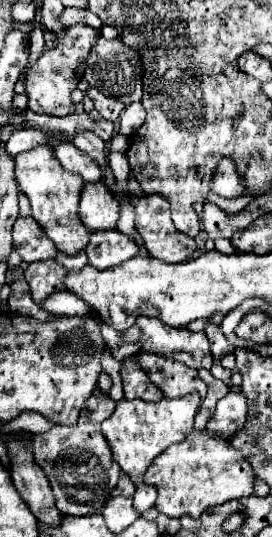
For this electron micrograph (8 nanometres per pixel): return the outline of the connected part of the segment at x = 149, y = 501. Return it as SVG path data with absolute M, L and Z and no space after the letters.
M190 394L186 398L170 400L162 398L156 404L144 402L144 400L120 400L116 402L114 414L102 422L102 432L112 448L114 462L122 468L124 474L136 484L136 494L134 494L134 508L138 512L144 512L154 506L154 500L158 496L154 486L148 486L144 482L144 472L152 464L152 460L164 452L170 444L182 442L192 430L194 430L194 416L200 410L202 398L198 394Z

